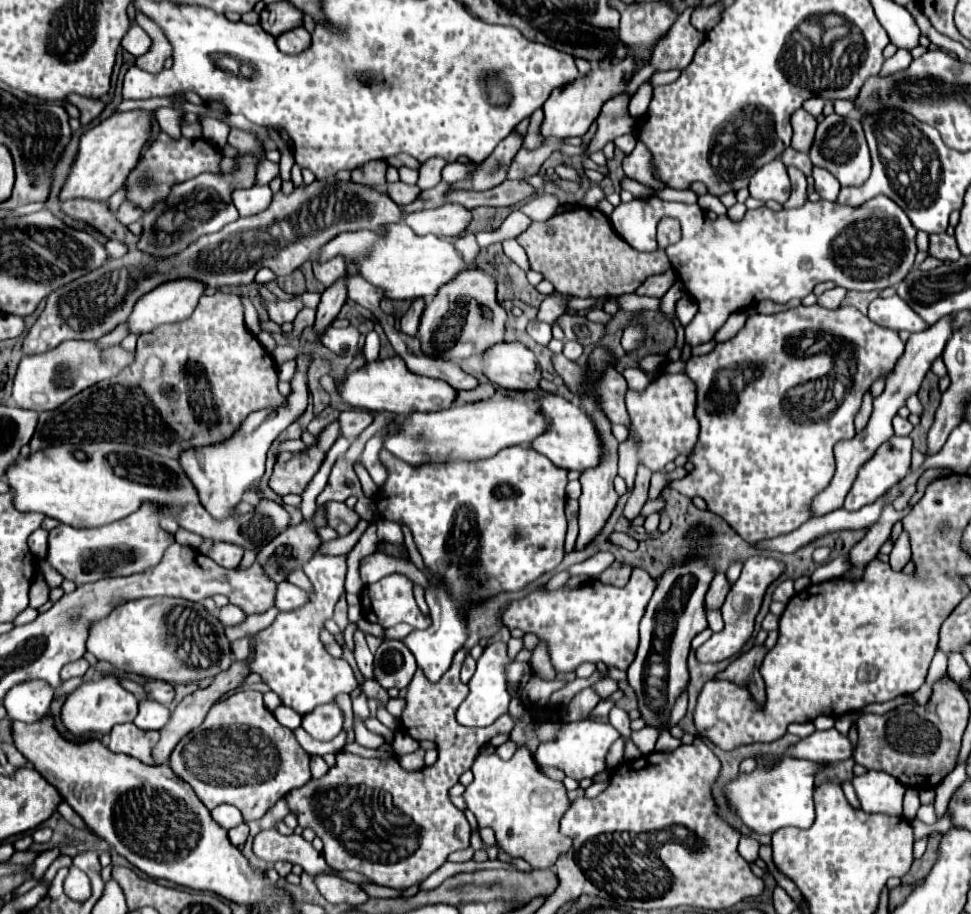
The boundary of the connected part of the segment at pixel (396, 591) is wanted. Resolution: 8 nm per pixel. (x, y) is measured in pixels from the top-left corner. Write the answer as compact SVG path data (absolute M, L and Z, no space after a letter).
M398 573L364 587L362 615L366 621L378 623L384 629L398 623L408 623L414 629L426 629L430 625L430 619L422 617L414 601L412 581Z

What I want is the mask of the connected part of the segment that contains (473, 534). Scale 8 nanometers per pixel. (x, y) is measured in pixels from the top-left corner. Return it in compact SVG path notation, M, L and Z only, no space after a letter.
M516 445L498 451L494 457L476 461L428 461L422 465L410 465L398 461L386 449L380 449L380 461L388 471L384 487L376 495L378 513L398 525L406 525L414 537L416 549L424 559L428 571L426 599L432 599L432 625L426 631L412 631L404 643L414 653L418 667L430 681L438 681L450 667L450 661L458 649L470 637L468 609L484 603L500 593L522 591L538 577L554 571L564 557L566 535L566 475L548 457L530 449L530 445Z

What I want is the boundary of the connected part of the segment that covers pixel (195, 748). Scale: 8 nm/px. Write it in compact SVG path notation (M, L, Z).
M238 691L214 703L204 723L192 729L170 755L174 773L190 783L208 809L230 803L240 809L244 821L260 819L290 789L310 781L308 761L310 755L298 745L292 729L280 725L264 707L260 691Z

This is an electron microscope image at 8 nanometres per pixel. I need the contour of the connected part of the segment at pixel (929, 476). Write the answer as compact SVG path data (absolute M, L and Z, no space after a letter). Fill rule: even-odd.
M932 468L932 469L927 469L919 478L916 488L917 491L915 494L911 497L910 502L909 502L909 507L913 507L918 503L918 501L922 498L922 495L924 494L926 487L928 484L933 481L938 474L943 474L947 475L950 474L952 471L950 469L946 468Z

